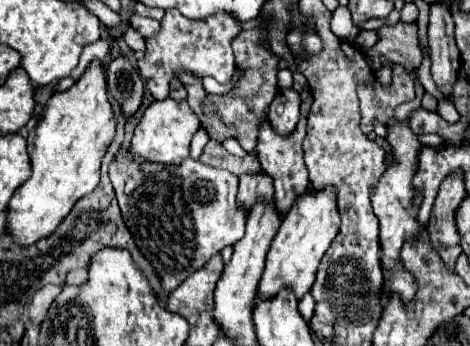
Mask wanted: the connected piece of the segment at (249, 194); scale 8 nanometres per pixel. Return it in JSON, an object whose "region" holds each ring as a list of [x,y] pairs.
{"region":[[[261,170],[259,174],[241,174],[239,176],[239,204],[247,206],[247,210],[255,204],[257,198],[273,198],[271,176]]]}

